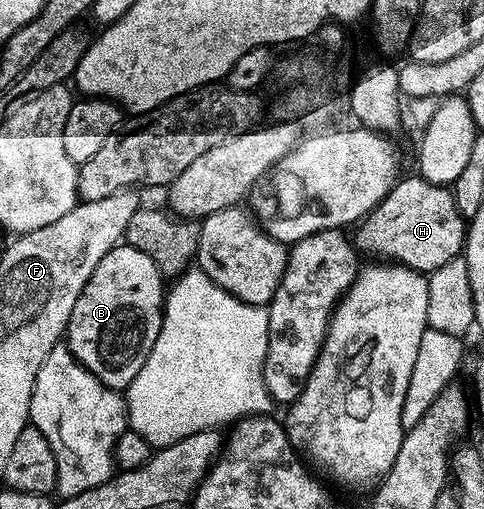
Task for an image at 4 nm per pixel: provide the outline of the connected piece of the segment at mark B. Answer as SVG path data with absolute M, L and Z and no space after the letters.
M117 245L98 263L82 295L78 295L78 303L74 303L66 330L68 352L105 387L127 390L158 339L165 296L166 281L154 259L133 245Z

